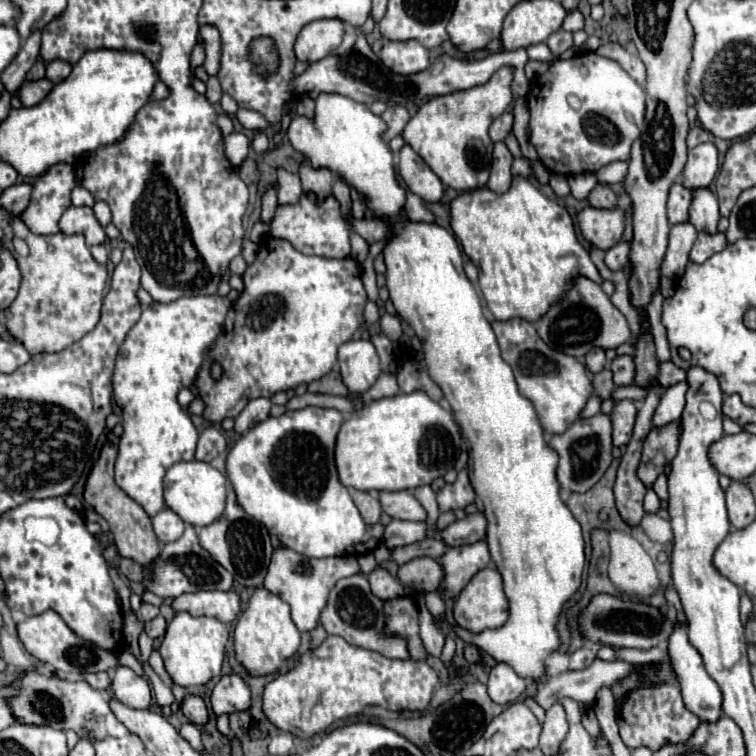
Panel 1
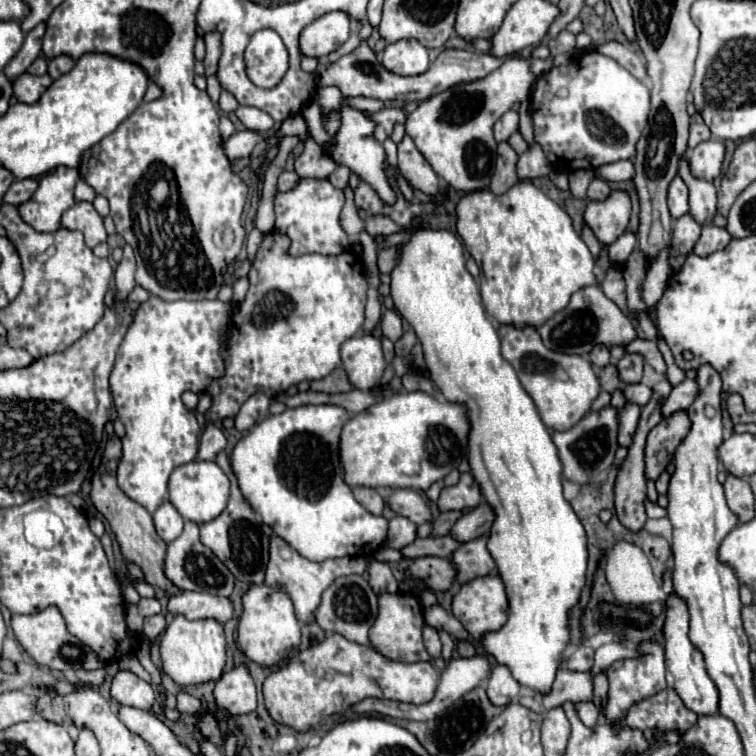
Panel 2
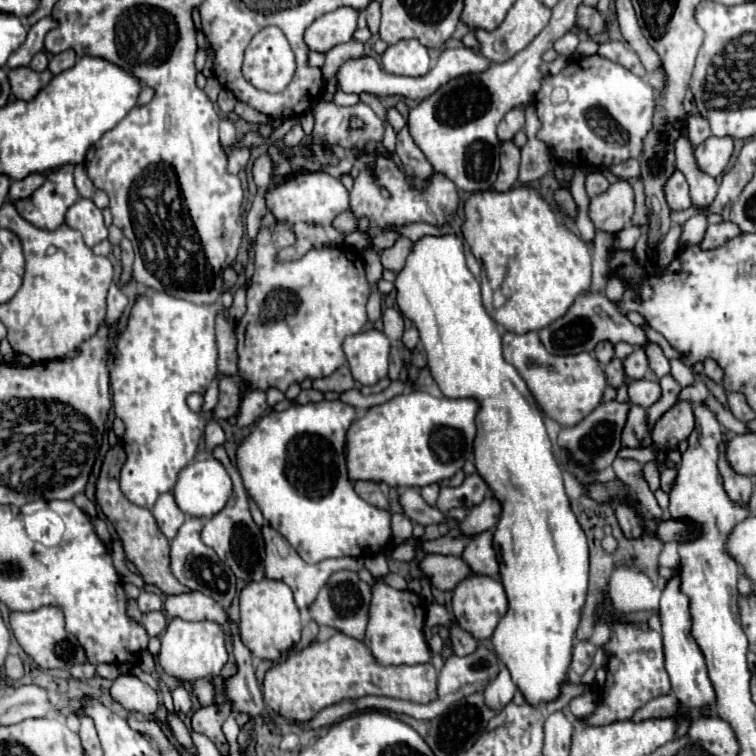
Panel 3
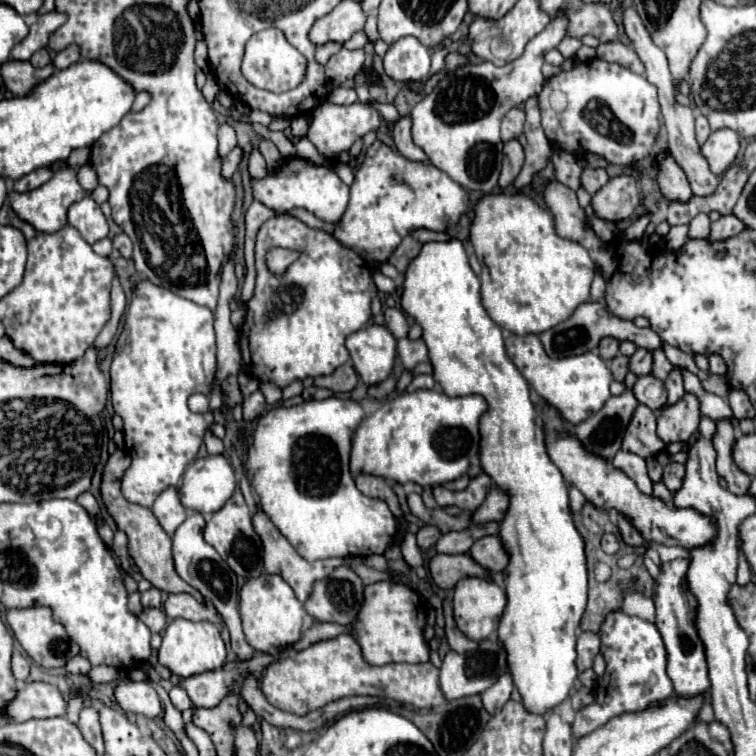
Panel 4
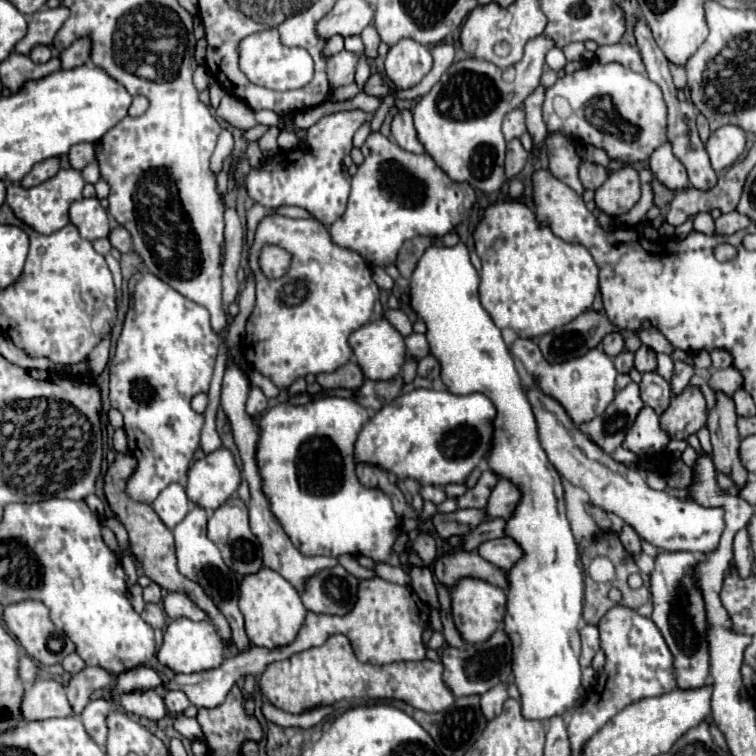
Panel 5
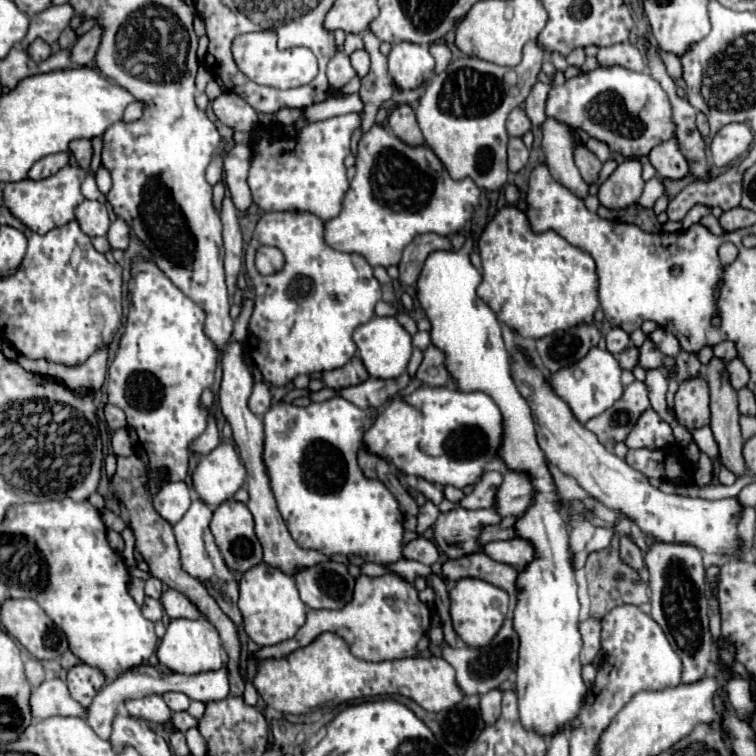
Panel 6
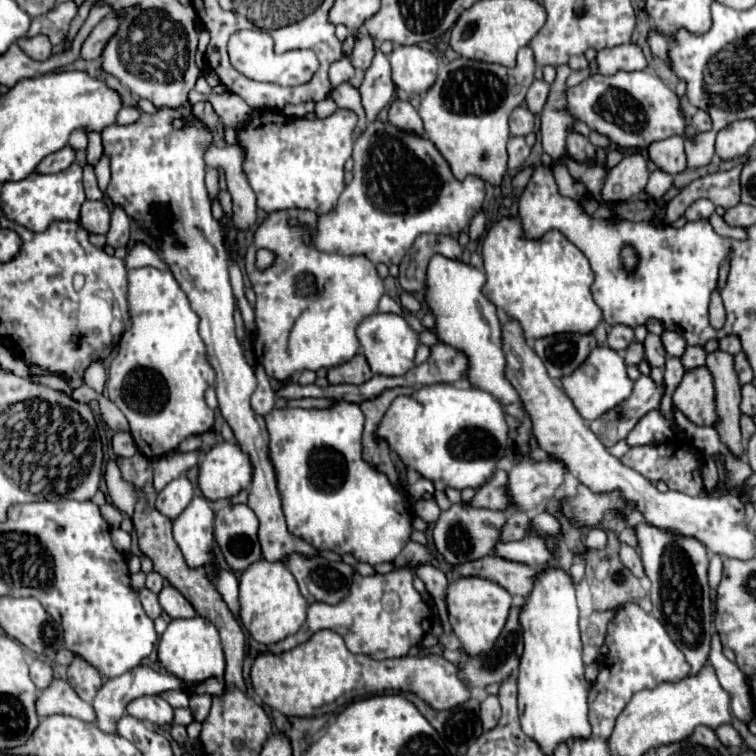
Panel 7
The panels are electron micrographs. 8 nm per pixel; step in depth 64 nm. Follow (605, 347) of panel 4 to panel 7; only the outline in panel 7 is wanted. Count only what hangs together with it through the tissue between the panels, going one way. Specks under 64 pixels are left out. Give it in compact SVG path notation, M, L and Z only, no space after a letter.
M618 324L618 326L612 326L610 332L608 332L608 346L622 352L624 348L628 348L628 344L634 342L634 330L624 326L624 324Z

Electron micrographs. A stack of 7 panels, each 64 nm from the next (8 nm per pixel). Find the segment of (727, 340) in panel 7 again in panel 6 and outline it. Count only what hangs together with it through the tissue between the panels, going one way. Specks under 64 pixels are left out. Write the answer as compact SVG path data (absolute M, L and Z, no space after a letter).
M724 340L724 342L720 342L720 344L716 344L714 346L714 356L718 356L718 358L722 358L726 364L732 360L732 358L736 358L736 346L730 342L730 340Z

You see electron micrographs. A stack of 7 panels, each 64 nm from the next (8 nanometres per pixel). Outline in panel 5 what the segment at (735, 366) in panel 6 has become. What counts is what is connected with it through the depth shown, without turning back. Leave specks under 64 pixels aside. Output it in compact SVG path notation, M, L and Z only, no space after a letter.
M730 366L726 370L714 370L714 374L710 376L710 386L714 390L722 390L726 392L728 396L732 396L736 392L736 388L742 386L742 376L740 376L740 370Z

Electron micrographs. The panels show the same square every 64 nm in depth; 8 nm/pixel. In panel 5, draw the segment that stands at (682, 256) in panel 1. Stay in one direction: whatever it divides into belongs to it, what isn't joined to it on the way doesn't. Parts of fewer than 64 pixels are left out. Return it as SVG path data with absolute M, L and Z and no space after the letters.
M700 212L694 220L694 228L704 234L714 234L714 218L708 212Z

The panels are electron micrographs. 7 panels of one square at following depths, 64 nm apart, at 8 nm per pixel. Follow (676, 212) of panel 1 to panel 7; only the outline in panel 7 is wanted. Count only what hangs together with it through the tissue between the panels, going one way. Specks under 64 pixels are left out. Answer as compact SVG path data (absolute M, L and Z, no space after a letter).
M670 136L666 140L652 142L648 146L650 160L668 174L680 174L686 170L686 154L684 154L684 138Z

